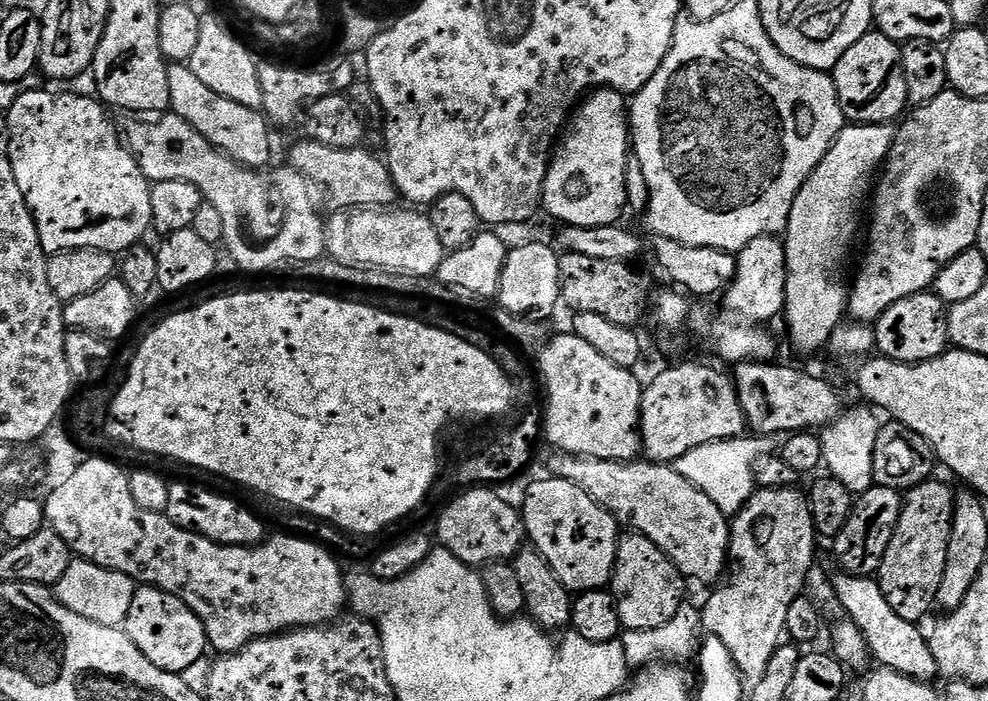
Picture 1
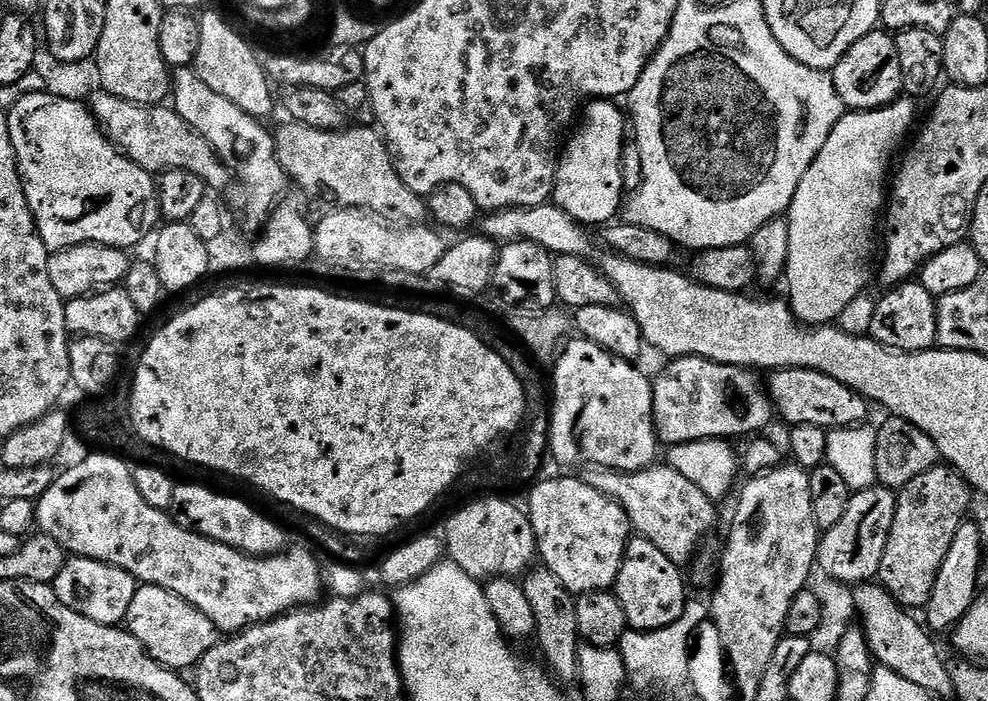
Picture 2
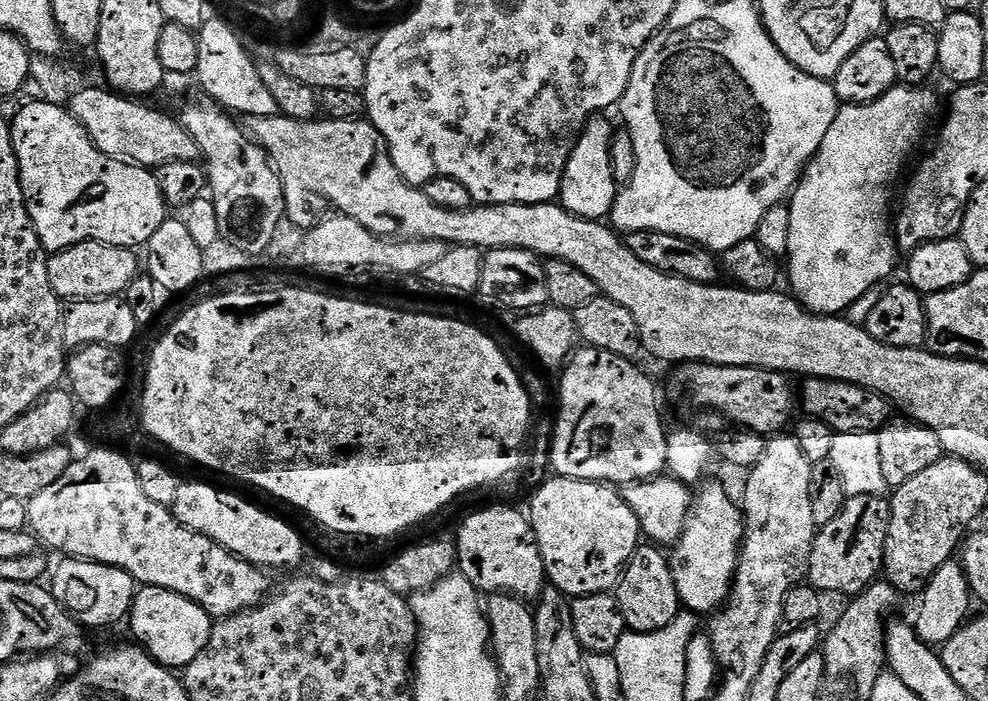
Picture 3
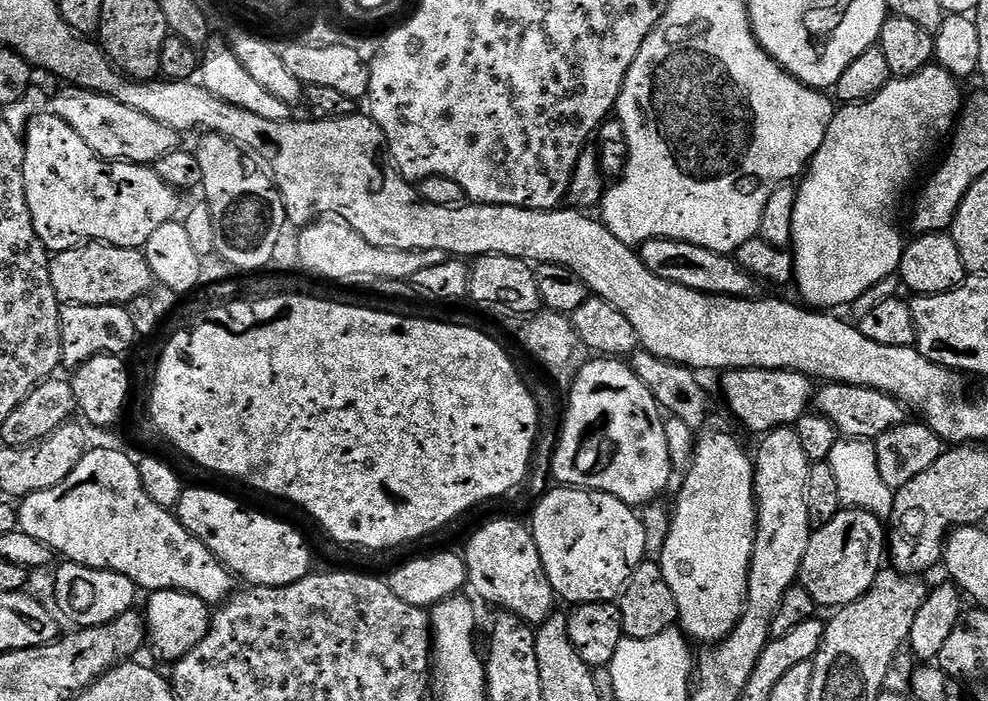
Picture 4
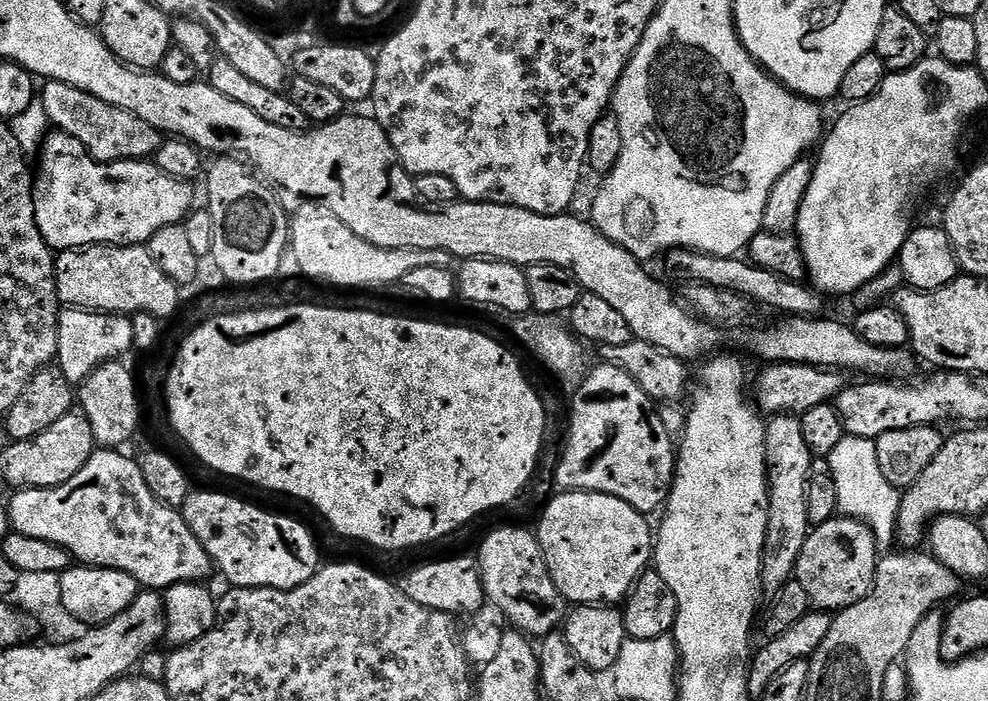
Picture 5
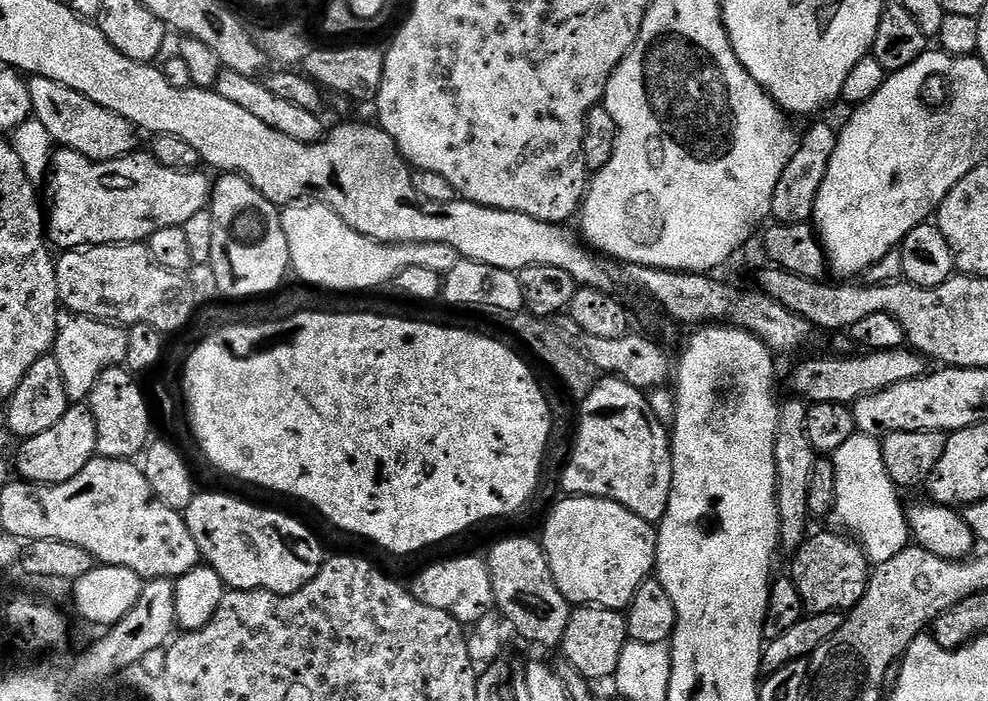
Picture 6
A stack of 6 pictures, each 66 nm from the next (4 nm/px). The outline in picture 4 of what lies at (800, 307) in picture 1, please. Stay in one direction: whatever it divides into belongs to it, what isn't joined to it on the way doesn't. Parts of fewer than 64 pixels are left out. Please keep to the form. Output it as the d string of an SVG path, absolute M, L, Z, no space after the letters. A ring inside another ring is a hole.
M929 66L922 69L913 76L901 76L888 81L888 84L876 96L863 102L848 102L835 109L830 126L826 130L826 138L822 138L822 146L812 156L812 163L808 165L798 184L796 193L796 205L794 206L794 226L792 227L792 243L790 251L796 261L796 274L794 277L795 287L800 287L800 292L804 295L803 303L816 310L840 310L843 306L851 306L854 301L861 298L871 287L884 278L897 275L900 271L900 259L904 253L905 241L900 240L900 232L896 229L896 207L900 204L900 195L908 188L908 183L916 176L916 167L920 164L920 159L924 156L927 148L932 148L936 140L940 140L944 135L955 129L958 117L962 112L962 105L965 103L965 93L960 93L961 81L957 77L950 75L946 69L939 66Z

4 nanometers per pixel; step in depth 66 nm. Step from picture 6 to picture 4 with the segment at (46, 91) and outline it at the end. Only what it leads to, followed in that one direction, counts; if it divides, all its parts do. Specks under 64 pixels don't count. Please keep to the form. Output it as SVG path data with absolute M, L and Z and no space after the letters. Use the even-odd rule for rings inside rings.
M64 86L57 96L51 97L50 111L62 118L66 126L72 127L74 134L79 134L82 142L86 142L86 146L90 146L90 150L94 150L104 160L152 166L164 155L179 149L182 144L181 133L170 126L154 122L150 114L142 114L142 110L134 110L113 96L103 96L89 88Z

